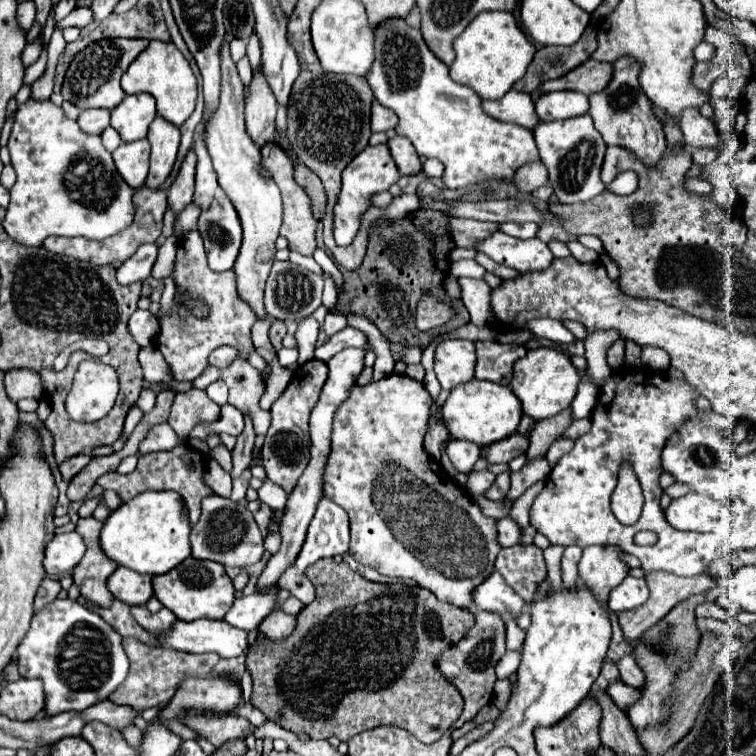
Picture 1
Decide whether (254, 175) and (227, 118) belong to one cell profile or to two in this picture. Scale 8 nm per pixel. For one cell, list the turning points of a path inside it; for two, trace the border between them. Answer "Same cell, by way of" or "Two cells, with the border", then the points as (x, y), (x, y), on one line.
Same cell, by way of (236, 149)

